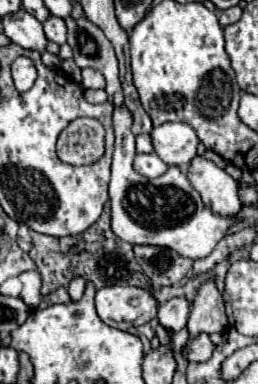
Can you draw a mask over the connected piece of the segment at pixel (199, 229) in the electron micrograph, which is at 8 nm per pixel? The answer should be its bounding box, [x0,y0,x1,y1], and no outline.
[109,106,235,260]

